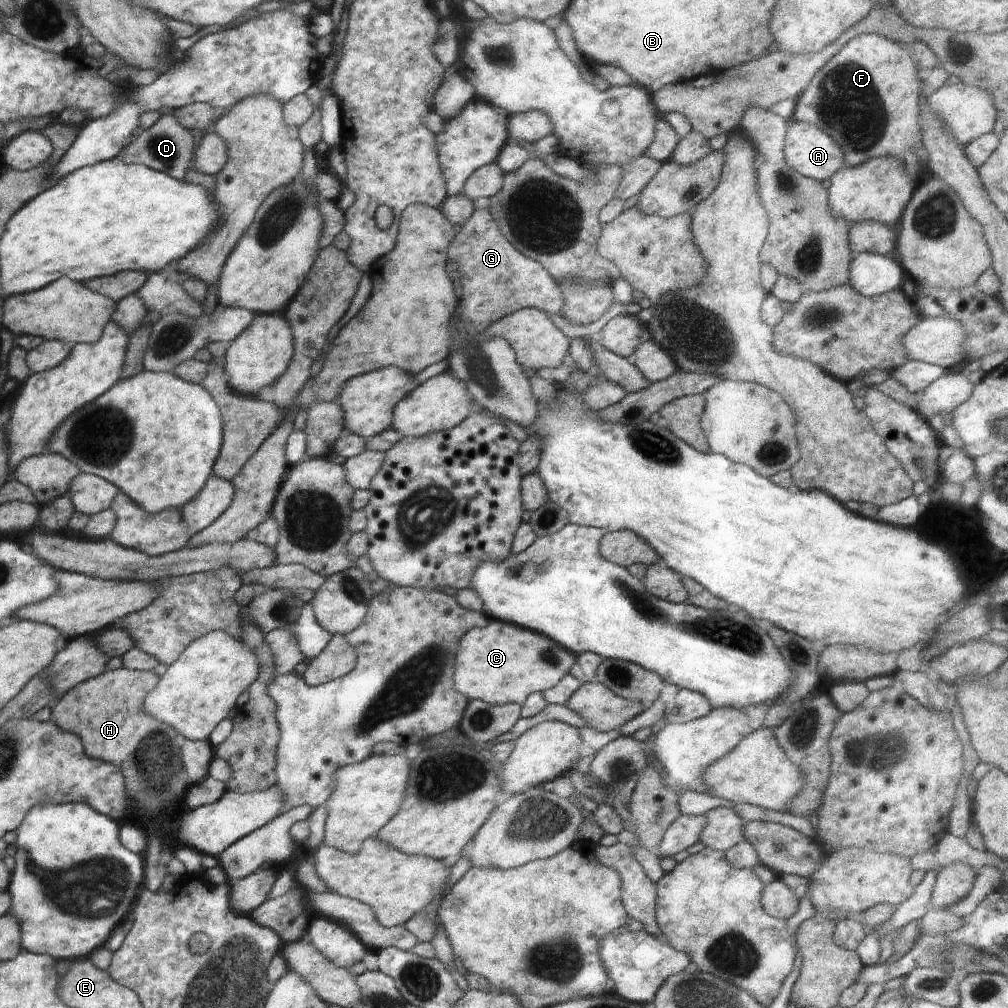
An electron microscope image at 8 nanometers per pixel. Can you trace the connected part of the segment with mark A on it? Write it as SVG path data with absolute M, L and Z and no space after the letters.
M792 120L788 123L783 155L790 168L793 168L802 176L820 182L830 179L835 172L844 168L845 164L843 150L840 150L839 144L836 144L826 131L804 121Z

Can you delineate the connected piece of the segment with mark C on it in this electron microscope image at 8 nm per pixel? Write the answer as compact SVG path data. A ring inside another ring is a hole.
M490 619L486 628L471 628L459 640L453 681L455 689L469 701L478 699L488 704L516 703L522 706L532 693L543 693L549 688L555 687L564 676L569 674L570 667L576 662L576 659L575 653L560 646L547 636L516 624L505 623L500 619Z

